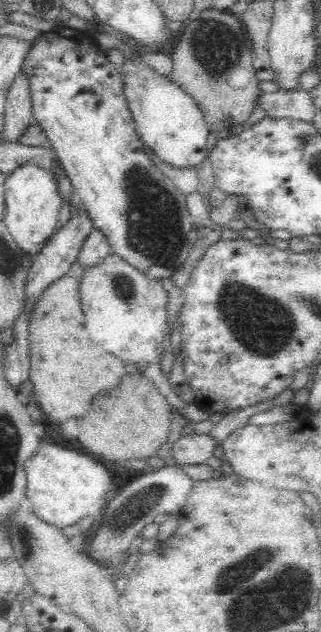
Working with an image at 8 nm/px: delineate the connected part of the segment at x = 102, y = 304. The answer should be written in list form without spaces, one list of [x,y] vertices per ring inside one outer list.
[[[113,251],[97,263],[83,265],[83,269],[78,286],[85,329],[91,341],[103,345],[105,351],[113,353],[125,363],[133,361],[137,371],[144,371],[150,364],[158,362],[164,351],[167,306],[173,301],[171,294],[163,289],[161,279],[147,277]]]

